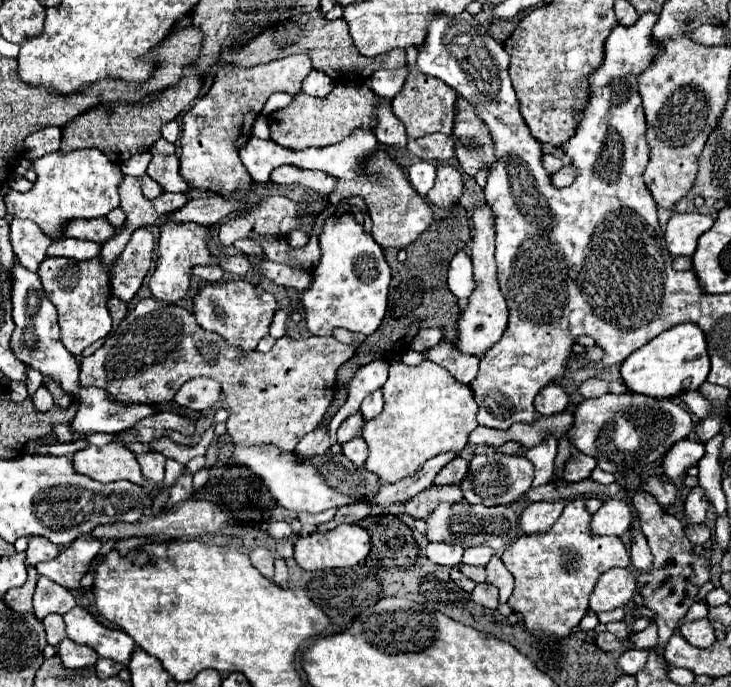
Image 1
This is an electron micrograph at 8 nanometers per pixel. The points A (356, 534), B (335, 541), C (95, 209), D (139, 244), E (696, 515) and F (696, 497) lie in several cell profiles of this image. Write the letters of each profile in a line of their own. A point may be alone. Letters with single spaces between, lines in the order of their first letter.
A B
C
D
E F

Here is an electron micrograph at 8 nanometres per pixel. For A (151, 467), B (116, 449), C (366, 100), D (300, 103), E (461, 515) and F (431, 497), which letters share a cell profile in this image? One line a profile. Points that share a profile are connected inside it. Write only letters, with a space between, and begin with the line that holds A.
A
B
C D
E
F

